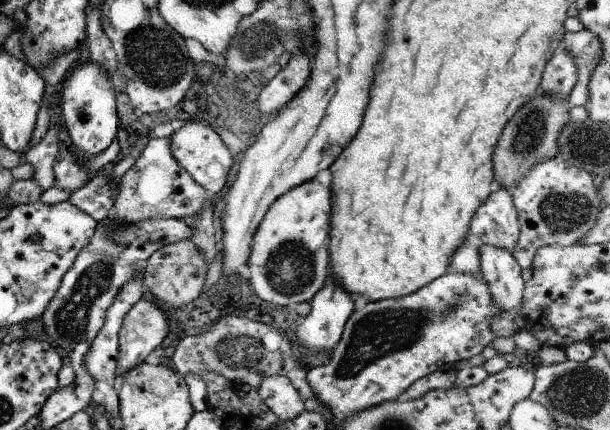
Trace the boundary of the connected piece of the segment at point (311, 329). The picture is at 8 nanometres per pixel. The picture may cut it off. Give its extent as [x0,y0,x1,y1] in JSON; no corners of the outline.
[294,271,354,353]

